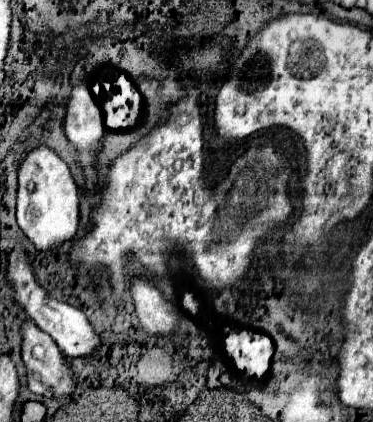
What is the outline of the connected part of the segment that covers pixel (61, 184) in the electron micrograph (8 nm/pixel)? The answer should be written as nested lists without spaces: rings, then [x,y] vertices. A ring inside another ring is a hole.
[[[39,146],[19,168],[17,224],[39,252],[51,252],[63,242],[71,242],[79,230],[79,188],[67,164],[47,146]]]

